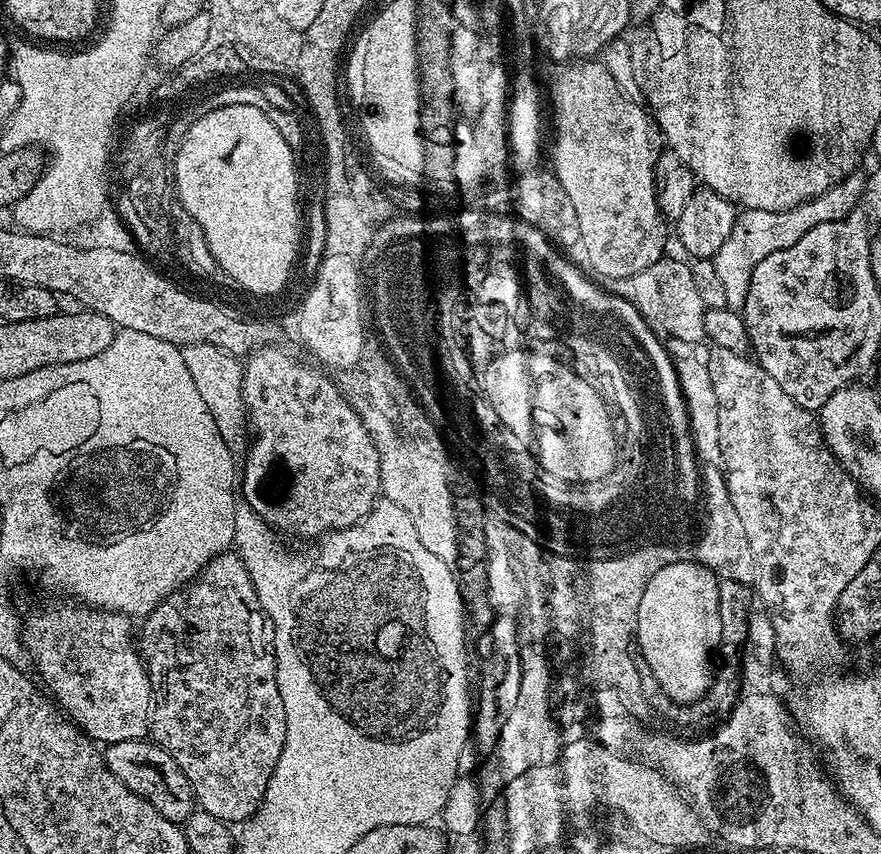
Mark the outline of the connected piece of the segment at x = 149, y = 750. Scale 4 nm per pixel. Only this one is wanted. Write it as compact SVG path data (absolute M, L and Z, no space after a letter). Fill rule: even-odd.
M132 739L107 745L102 752L107 768L127 786L152 806L168 821L182 824L196 803L193 788L181 768L168 751L162 750L149 739Z

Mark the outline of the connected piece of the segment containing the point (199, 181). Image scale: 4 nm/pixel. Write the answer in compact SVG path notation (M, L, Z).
M222 106L221 108L208 108L203 114L197 115L195 122L190 126L189 132L185 134L184 140L177 150L174 189L182 207L192 213L198 226L205 234L205 240L209 249L213 252L213 258L218 262L221 273L241 280L247 288L259 289L260 292L272 291L272 288L279 287L280 280L286 279L288 264L292 264L292 248L296 248L296 200L302 195L301 181L292 184L292 156L288 156L288 148L284 148L284 138L278 134L278 126L262 114L262 110L255 106Z

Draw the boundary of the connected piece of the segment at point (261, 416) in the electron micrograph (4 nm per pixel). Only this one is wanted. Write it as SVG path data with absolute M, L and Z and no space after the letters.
M278 347L252 359L248 378L242 382L244 410L252 435L242 460L242 498L269 528L288 536L319 538L338 528L354 526L381 495L374 438L370 438L370 430L350 406L348 396L340 393L339 386L322 372L325 371L304 364Z

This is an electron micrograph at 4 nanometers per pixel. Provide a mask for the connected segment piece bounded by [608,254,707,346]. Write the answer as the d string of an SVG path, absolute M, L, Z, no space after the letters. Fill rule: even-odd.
M665 254L654 266L640 271L638 275L616 278L608 282L608 290L614 295L626 298L638 307L646 324L654 330L656 336L672 337L677 343L699 345L705 339L705 314L698 286L694 283L691 267L680 260Z

